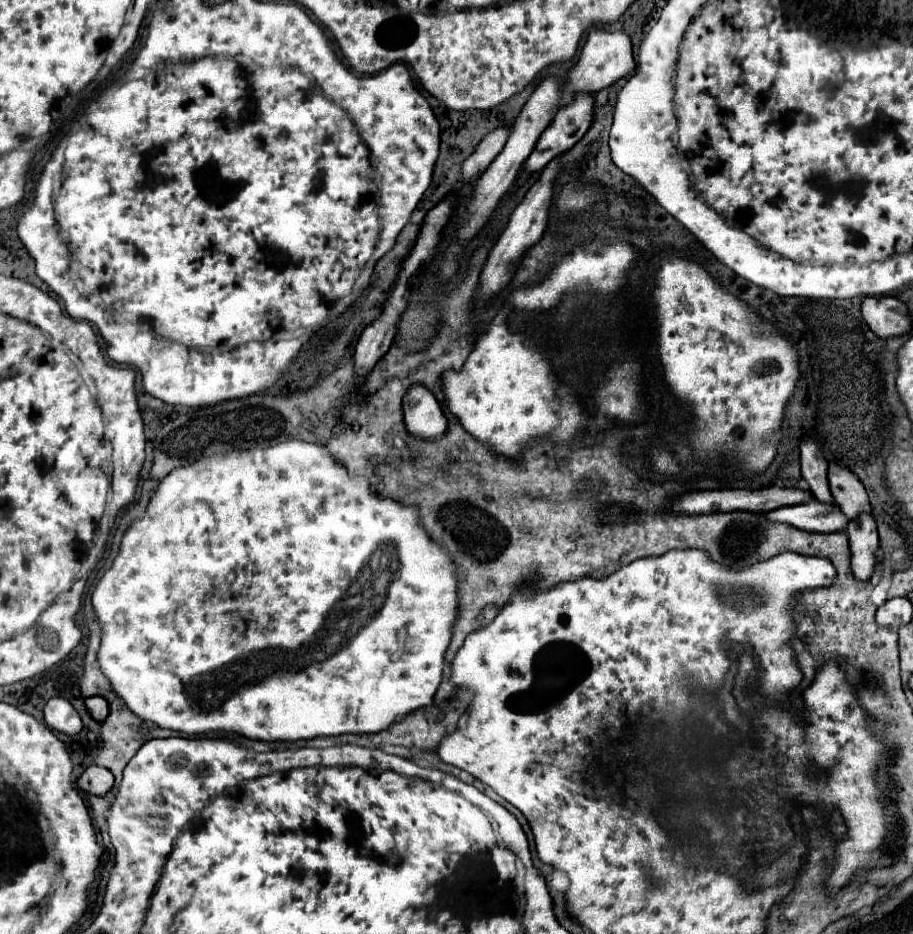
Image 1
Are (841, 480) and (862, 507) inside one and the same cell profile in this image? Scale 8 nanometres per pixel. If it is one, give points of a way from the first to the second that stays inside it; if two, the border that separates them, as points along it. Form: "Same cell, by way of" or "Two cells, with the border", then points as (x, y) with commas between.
Same cell, by way of (854, 495)

